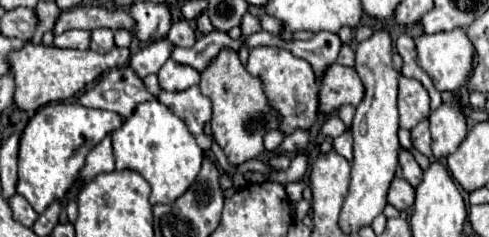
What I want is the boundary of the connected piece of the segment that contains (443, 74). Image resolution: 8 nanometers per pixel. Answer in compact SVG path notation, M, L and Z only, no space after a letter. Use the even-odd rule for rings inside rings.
M459 28L451 30L451 32L439 32L439 34L421 34L415 36L415 52L417 52L417 64L429 74L429 78L433 80L435 88L439 92L443 90L457 90L471 72L471 64L473 64L473 44L467 38L467 34Z

